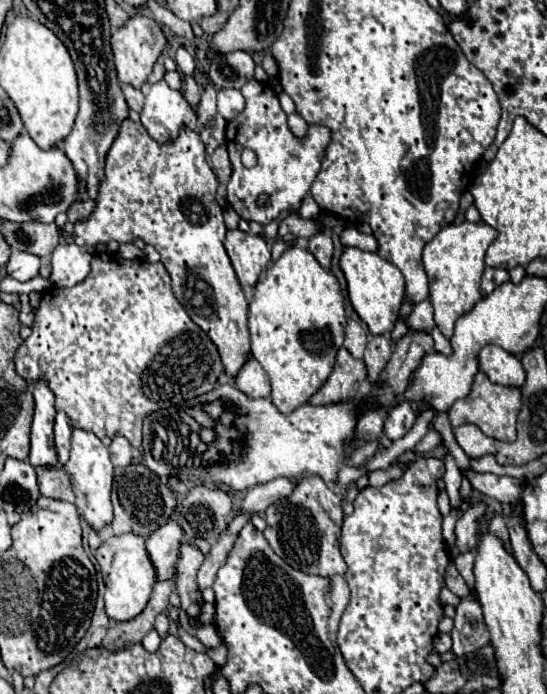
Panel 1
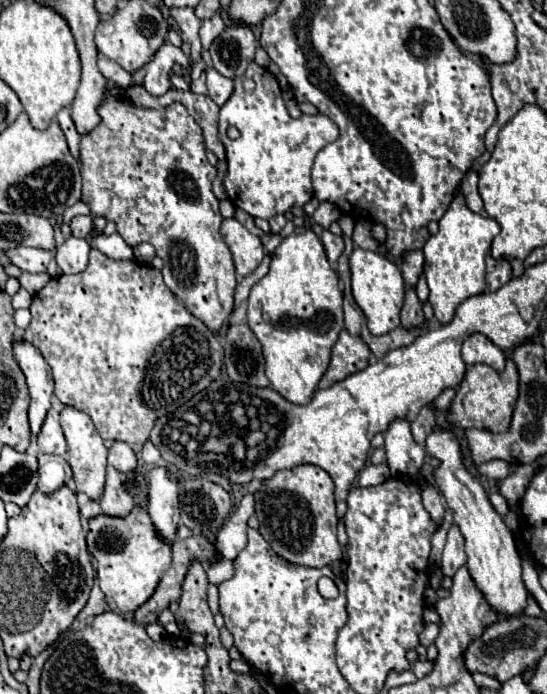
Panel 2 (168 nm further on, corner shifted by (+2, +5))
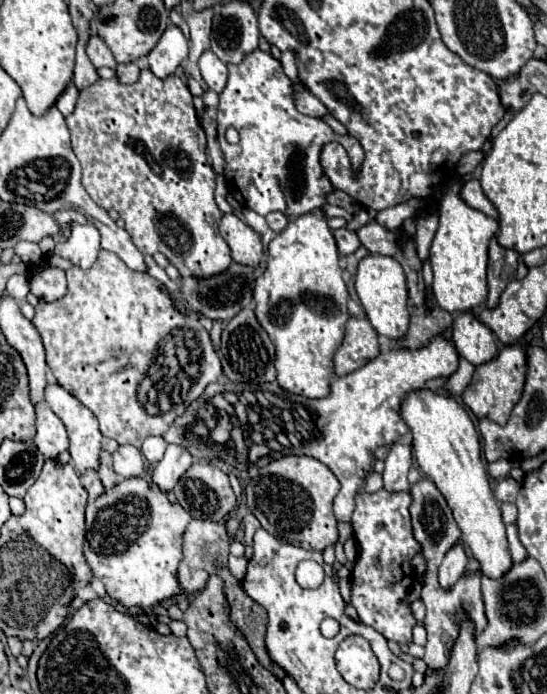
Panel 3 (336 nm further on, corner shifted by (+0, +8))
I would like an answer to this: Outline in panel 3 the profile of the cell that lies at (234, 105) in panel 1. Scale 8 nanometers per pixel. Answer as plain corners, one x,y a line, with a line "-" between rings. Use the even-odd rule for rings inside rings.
205,51
201,55
199,69
201,69
201,75
203,75
205,83
209,85
209,89
213,89
215,93
221,93
225,89
225,85
227,85
227,65
223,61
219,61
211,51

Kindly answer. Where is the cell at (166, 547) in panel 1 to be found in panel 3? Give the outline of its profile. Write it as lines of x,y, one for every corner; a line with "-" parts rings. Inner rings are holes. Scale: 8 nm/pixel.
167,445
167,451
159,463
153,467
151,481
161,493
171,493
181,475
193,465
193,457
187,449
181,449
179,445

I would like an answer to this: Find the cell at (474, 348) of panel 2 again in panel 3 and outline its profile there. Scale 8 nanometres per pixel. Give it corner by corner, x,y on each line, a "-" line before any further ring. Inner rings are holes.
459,313
455,317
453,341
459,355
473,365
487,363
497,355
497,343
491,329
469,313

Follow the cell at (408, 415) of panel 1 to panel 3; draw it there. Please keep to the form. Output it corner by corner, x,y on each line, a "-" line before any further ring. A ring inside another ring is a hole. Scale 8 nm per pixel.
393,441
389,445
389,455
385,457
383,483
389,491
409,491
407,471
413,465
413,447

